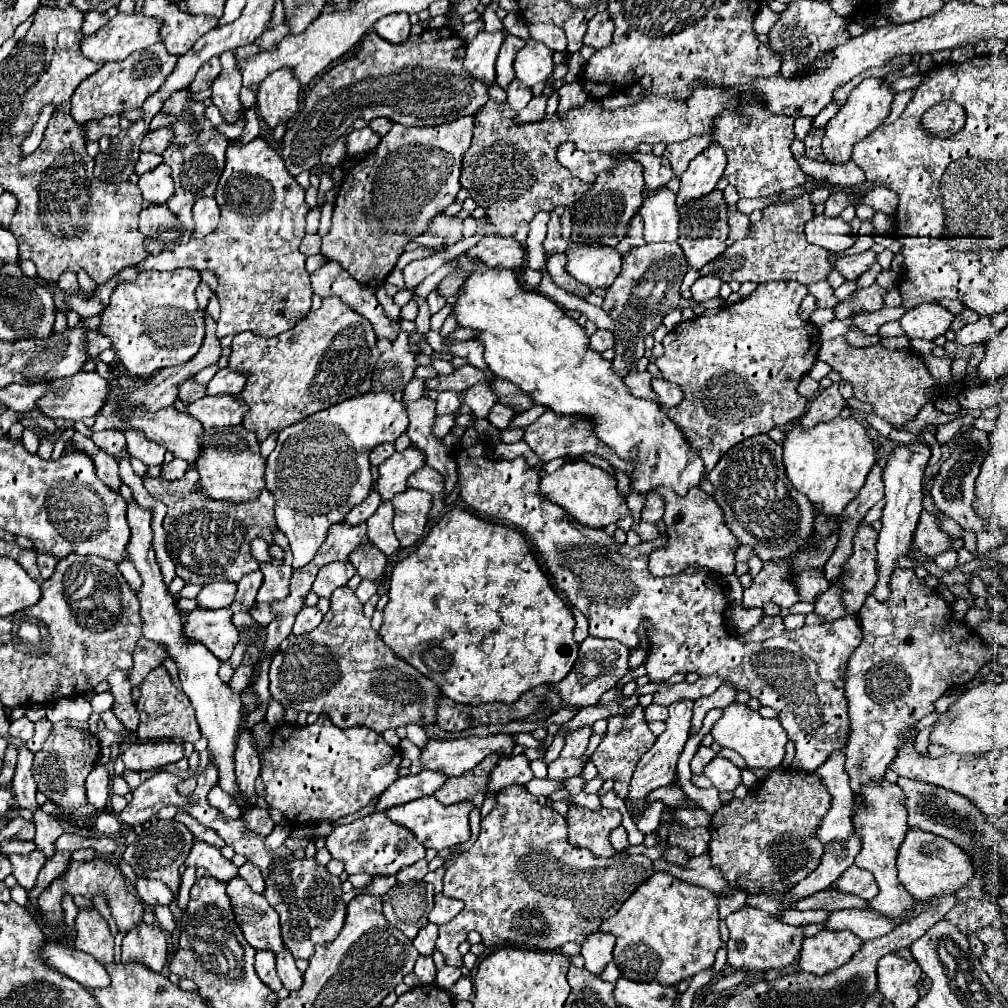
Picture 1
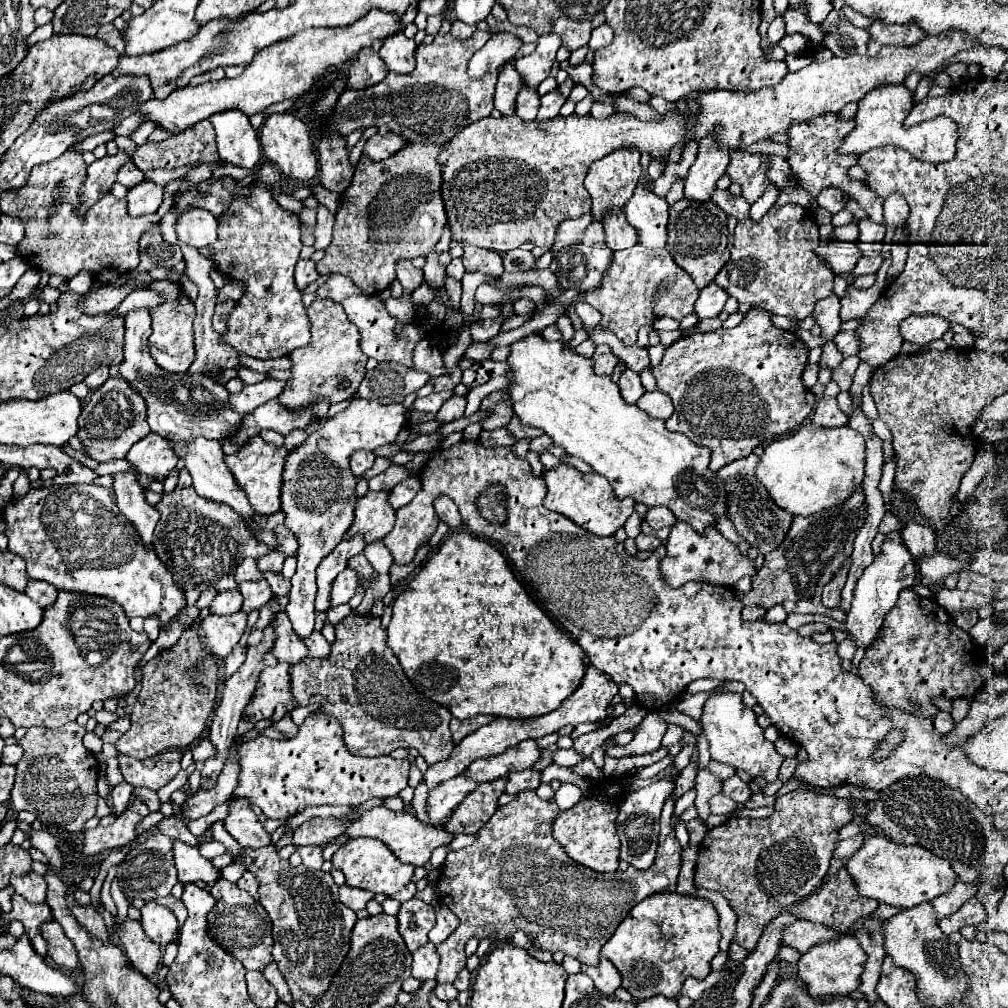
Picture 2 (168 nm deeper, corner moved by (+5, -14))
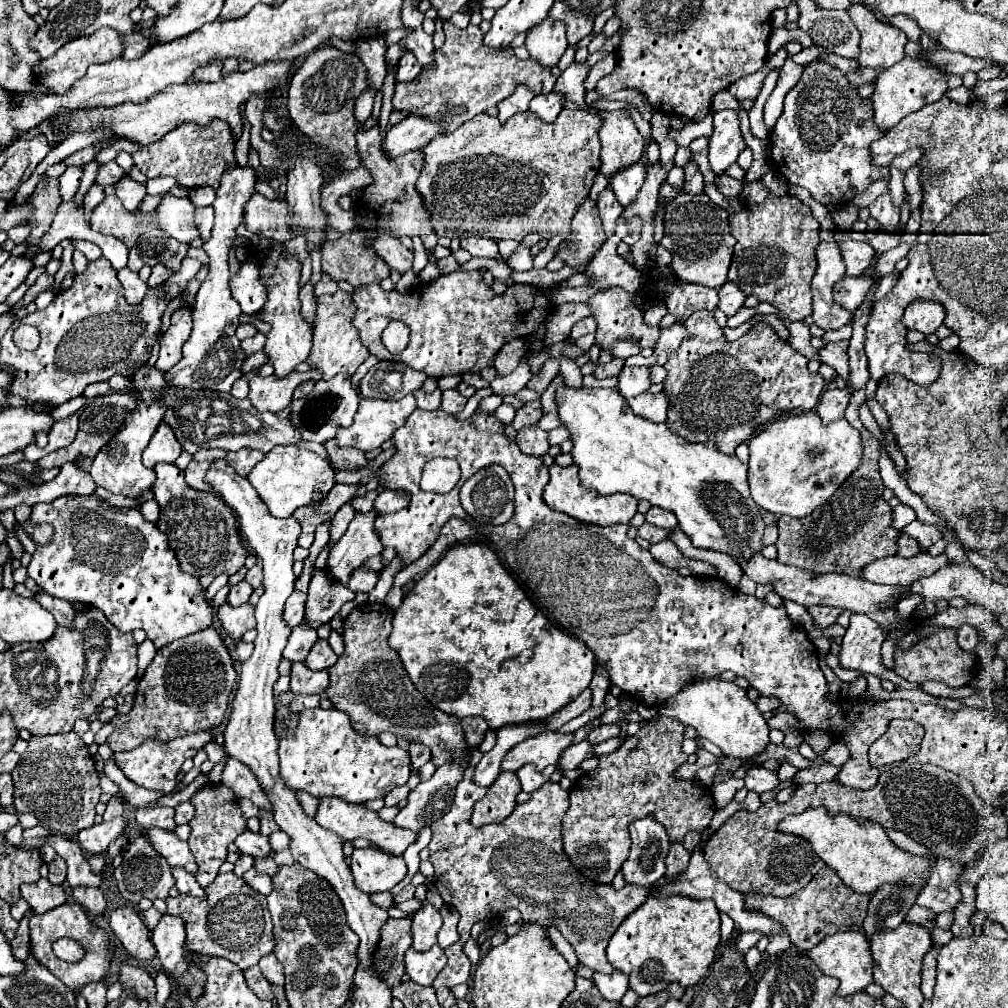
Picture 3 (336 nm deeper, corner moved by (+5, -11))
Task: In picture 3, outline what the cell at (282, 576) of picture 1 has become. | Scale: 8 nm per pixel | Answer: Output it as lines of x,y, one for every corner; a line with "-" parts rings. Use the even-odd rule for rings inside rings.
293,663
291,691
297,695
321,695
325,697
329,683
327,671
311,671
305,663

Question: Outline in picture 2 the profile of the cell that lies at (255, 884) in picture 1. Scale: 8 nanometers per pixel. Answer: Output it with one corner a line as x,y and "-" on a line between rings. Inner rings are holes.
245,872
241,878
239,878
239,882
237,882
237,886
239,888
243,888
243,890
247,890
255,900
259,898
259,894
257,894
257,880
255,880
255,876
251,874
251,872

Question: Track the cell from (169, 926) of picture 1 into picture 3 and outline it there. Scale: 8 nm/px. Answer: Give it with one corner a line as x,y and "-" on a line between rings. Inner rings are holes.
159,971
154,977
156,987
156,1000
159,1003
165,1003
170,998
172,985
165,971

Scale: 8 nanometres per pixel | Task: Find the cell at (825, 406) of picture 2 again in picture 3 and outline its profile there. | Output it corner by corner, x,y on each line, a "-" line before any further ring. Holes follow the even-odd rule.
833,389
833,391
823,391
819,397
819,403
815,411
823,419
823,423
831,423
835,419
843,417
843,411
849,405
849,391
847,389

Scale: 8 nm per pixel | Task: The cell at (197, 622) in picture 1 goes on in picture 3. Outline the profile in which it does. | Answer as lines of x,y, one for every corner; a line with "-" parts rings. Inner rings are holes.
223,603
217,611
217,617
221,621
223,631
233,637
241,639
247,629
255,629
255,615
253,615
253,605
245,603
239,607
231,607
229,603

